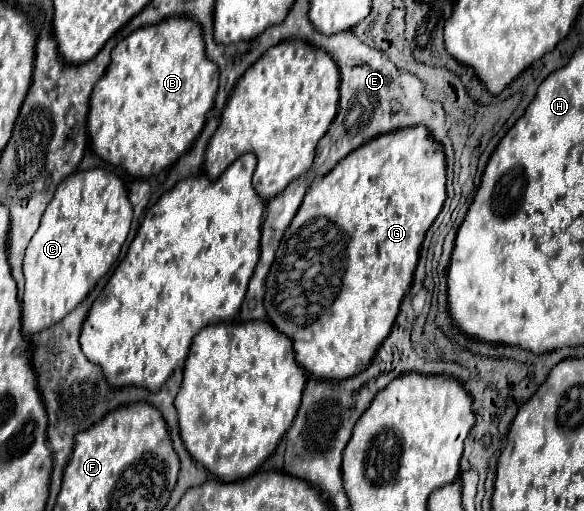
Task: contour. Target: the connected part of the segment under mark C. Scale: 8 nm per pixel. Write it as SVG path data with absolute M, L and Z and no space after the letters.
M100 168L74 172L58 186L24 256L24 334L36 334L50 328L88 296L96 282L118 260L130 222L132 204L116 174Z

